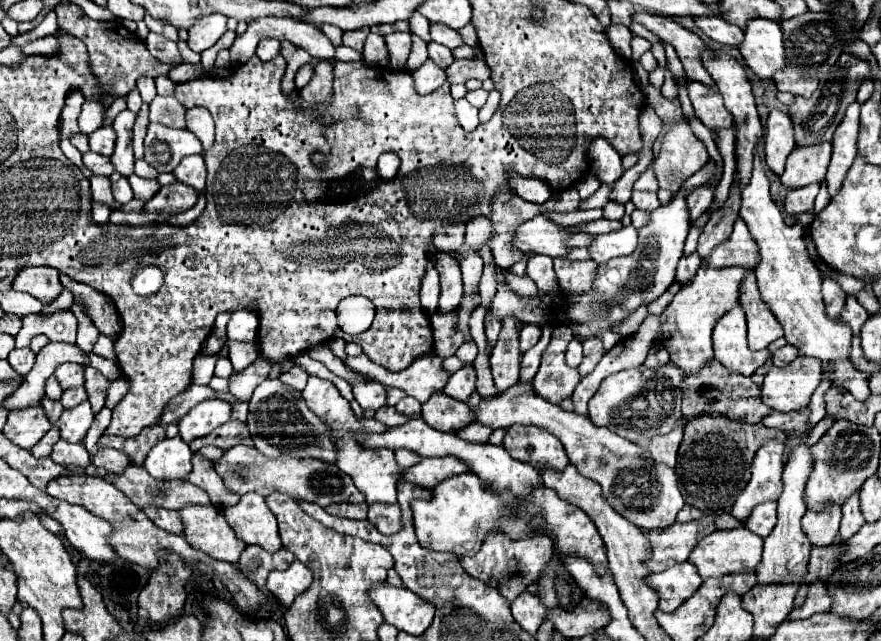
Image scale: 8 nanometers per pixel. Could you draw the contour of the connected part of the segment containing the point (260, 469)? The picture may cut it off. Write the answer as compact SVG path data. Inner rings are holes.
M235 446L233 450L227 450L225 456L217 462L213 462L217 474L223 478L225 486L235 494L247 494L257 492L261 496L269 496L271 492L283 492L291 498L315 502L319 506L329 506L333 502L365 502L363 494L355 488L351 476L343 474L337 464L327 464L315 458L291 458L291 456L279 456L279 458L265 458L257 448L251 446Z

